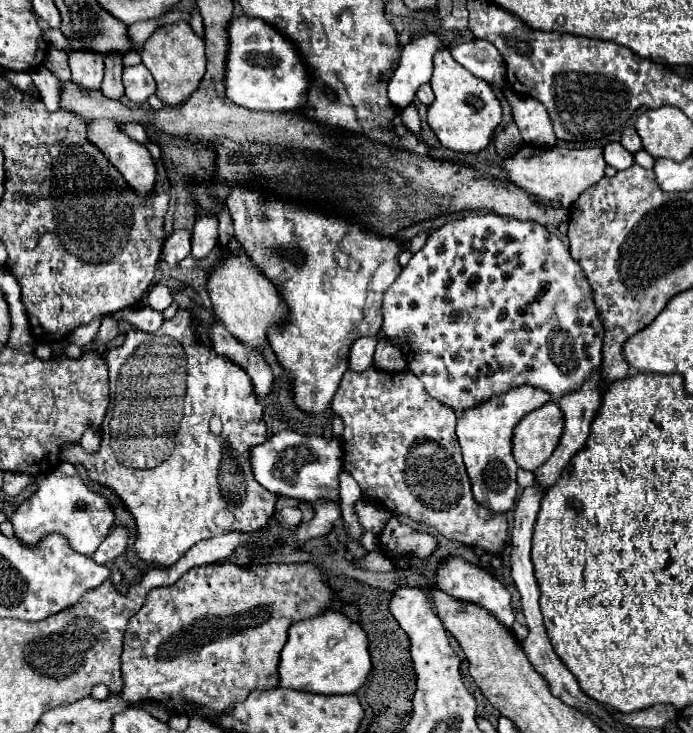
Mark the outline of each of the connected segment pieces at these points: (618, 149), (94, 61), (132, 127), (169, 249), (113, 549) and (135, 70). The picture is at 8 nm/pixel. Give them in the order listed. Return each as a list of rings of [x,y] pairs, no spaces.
[[[608,143],[604,149],[604,159],[608,165],[620,169],[628,169],[634,163],[634,155],[630,151],[626,151],[620,143]]]
[[[70,53],[72,81],[86,89],[100,89],[104,77],[104,59],[98,53]]]
[[[126,123],[123,125],[124,131],[130,135],[130,137],[136,139],[140,143],[149,142],[149,138],[144,128],[137,123]]]
[[[186,229],[172,233],[162,245],[162,261],[166,261],[168,265],[178,265],[188,255],[190,255],[190,231]]]
[[[116,527],[104,541],[102,545],[96,549],[96,553],[92,555],[92,561],[106,565],[110,561],[114,561],[116,557],[120,557],[126,549],[128,543],[128,531],[124,527]]]
[[[142,63],[124,67],[124,87],[126,97],[136,105],[144,105],[156,93],[156,81]]]

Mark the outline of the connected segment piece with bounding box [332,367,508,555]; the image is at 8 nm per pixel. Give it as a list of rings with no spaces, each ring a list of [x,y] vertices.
[[[370,367],[362,373],[356,373],[348,369],[334,395],[332,409],[344,421],[344,469],[350,471],[358,481],[364,497],[376,499],[378,505],[384,505],[396,515],[404,515],[434,527],[446,539],[502,555],[508,539],[506,515],[498,513],[496,517],[494,511],[476,503],[454,433],[456,413],[452,407],[430,397],[412,371],[384,373],[376,367]]]

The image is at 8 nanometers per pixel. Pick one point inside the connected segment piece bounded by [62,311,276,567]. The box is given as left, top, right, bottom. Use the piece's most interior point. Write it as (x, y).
(158, 381)

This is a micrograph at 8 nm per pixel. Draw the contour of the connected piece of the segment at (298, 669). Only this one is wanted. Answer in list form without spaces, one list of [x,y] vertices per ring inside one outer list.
[[[332,607],[316,617],[296,621],[288,629],[288,641],[280,657],[280,687],[322,695],[356,693],[372,669],[368,639],[362,627]]]

